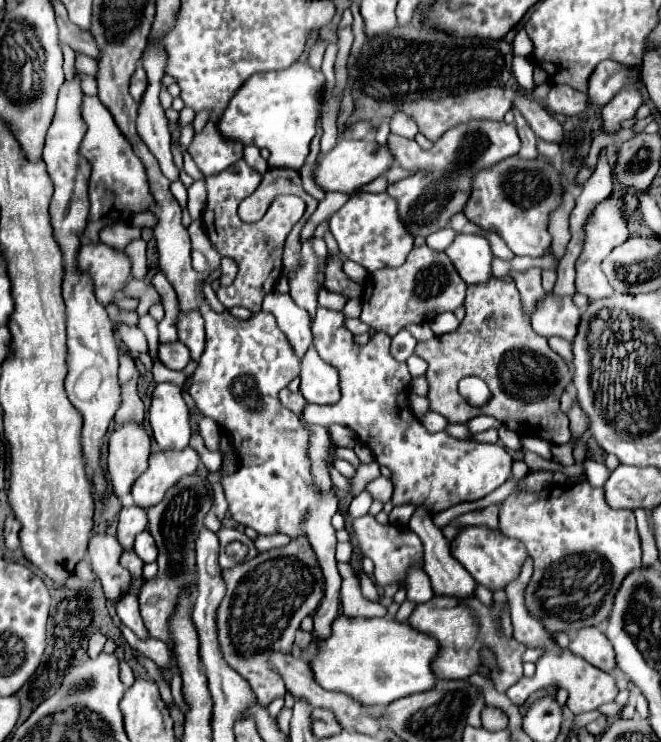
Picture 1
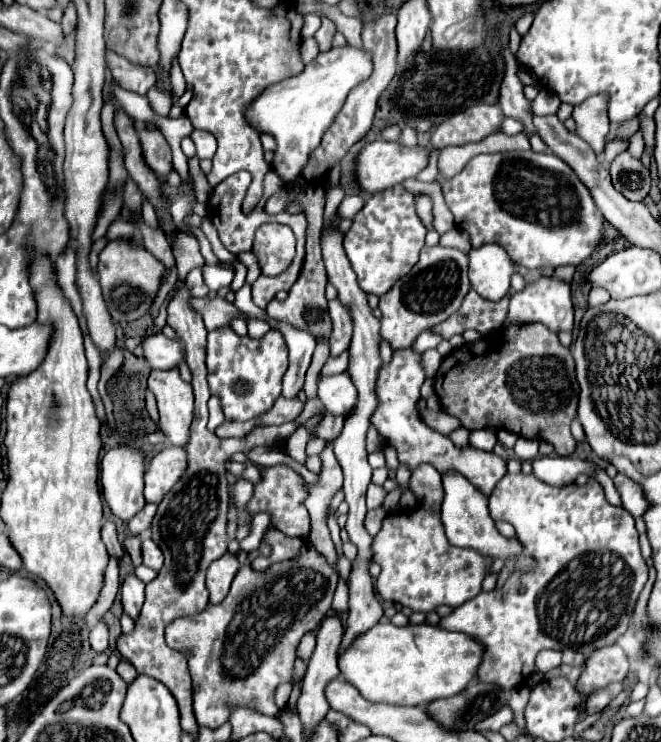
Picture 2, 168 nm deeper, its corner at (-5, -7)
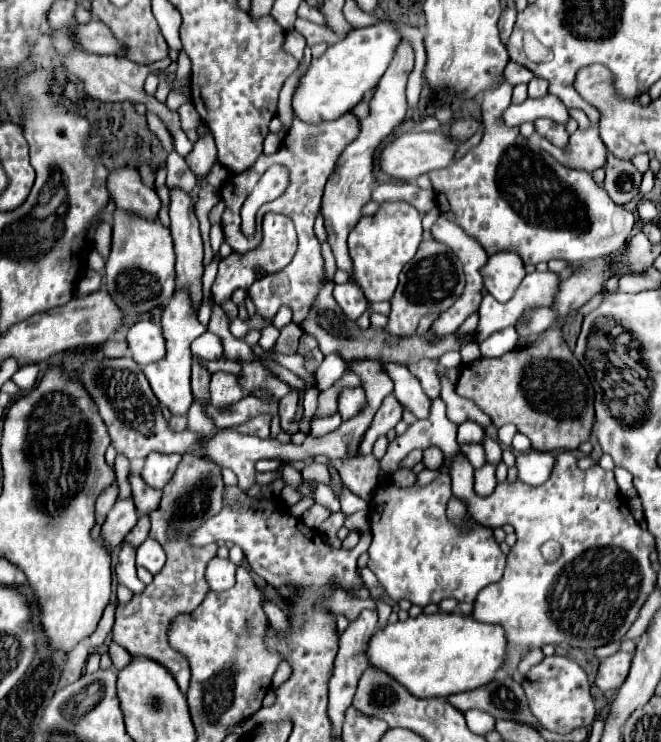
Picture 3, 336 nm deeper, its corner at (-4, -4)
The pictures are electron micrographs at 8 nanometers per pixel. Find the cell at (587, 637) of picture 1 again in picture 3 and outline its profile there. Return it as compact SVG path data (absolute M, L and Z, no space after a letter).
M622 650L604 658L602 664L600 664L598 676L596 676L596 686L604 692L620 688L622 682L626 680L626 676L628 676L630 662L632 662L632 654L622 652Z

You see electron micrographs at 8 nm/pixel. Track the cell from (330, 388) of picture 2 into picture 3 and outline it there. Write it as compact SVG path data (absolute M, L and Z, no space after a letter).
M346 388L340 394L338 400L338 412L342 416L342 420L350 420L356 414L360 414L366 406L366 394L362 388Z

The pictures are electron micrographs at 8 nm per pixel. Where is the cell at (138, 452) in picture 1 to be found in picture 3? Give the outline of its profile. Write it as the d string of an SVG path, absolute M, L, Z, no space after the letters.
M130 498L128 500L118 500L116 506L110 510L106 522L102 524L102 530L100 530L102 544L108 550L114 550L114 548L122 546L126 534L134 528L136 520L138 520L138 514L136 514L134 502Z

